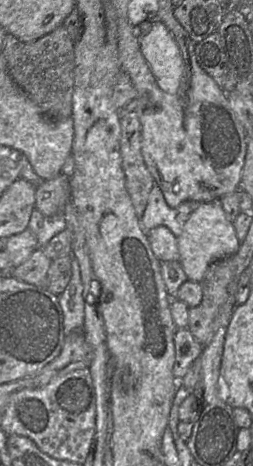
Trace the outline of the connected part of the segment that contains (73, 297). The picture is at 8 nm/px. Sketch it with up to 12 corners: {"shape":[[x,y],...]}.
{"shape":[[77,260],[58,295],[65,335],[83,331],[85,304]]}

